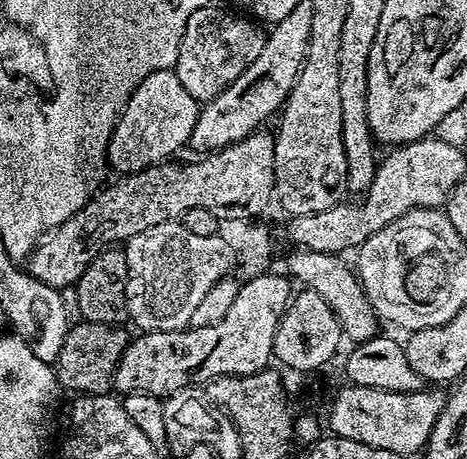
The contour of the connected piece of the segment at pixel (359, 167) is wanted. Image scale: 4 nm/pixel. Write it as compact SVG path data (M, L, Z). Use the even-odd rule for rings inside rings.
M345 18L343 30L340 31L339 44L339 104L340 104L340 128L343 134L344 153L347 157L346 189L363 194L368 191L376 172L377 157L373 152L375 145L370 130L369 109L371 101L371 89L369 87L369 58L374 38L369 36L349 36L349 19Z

